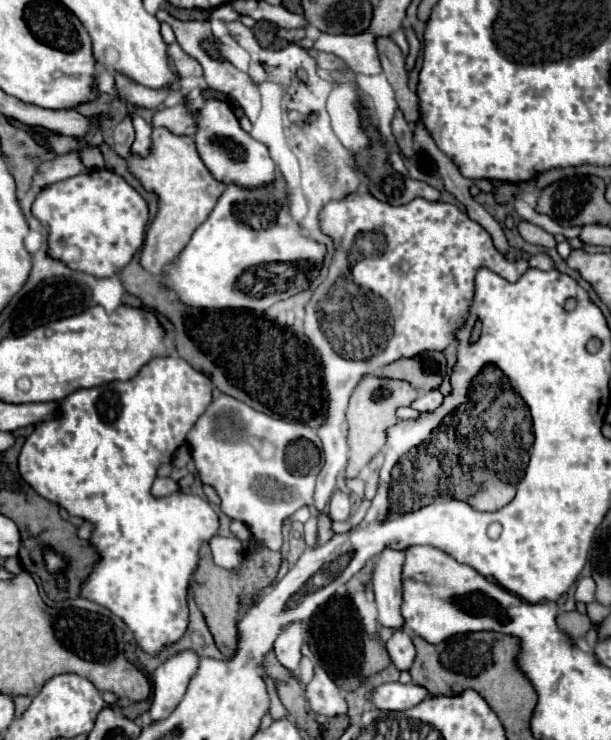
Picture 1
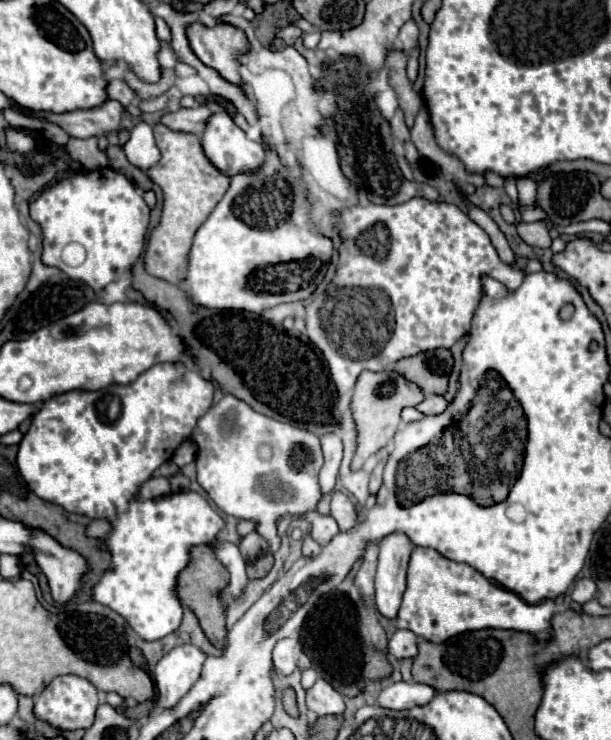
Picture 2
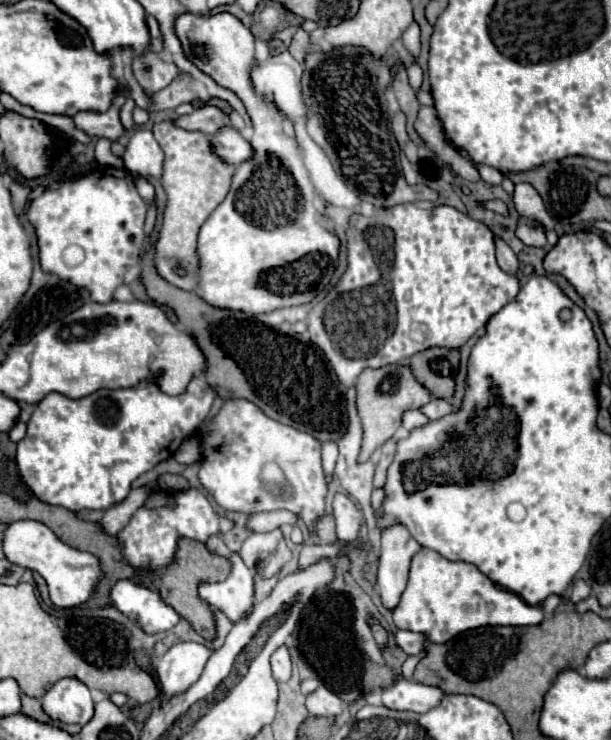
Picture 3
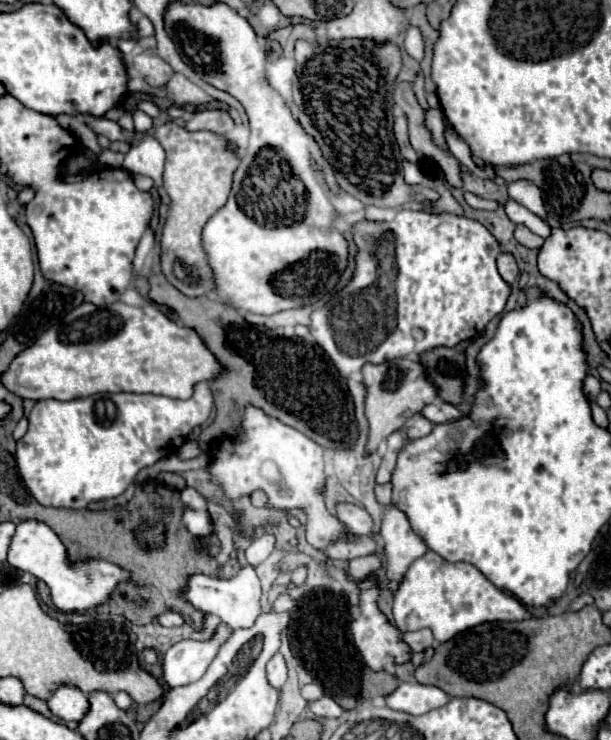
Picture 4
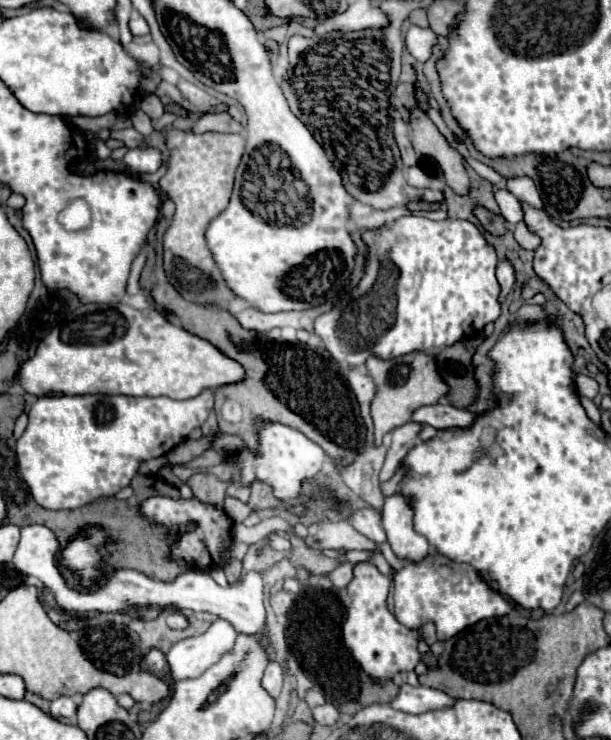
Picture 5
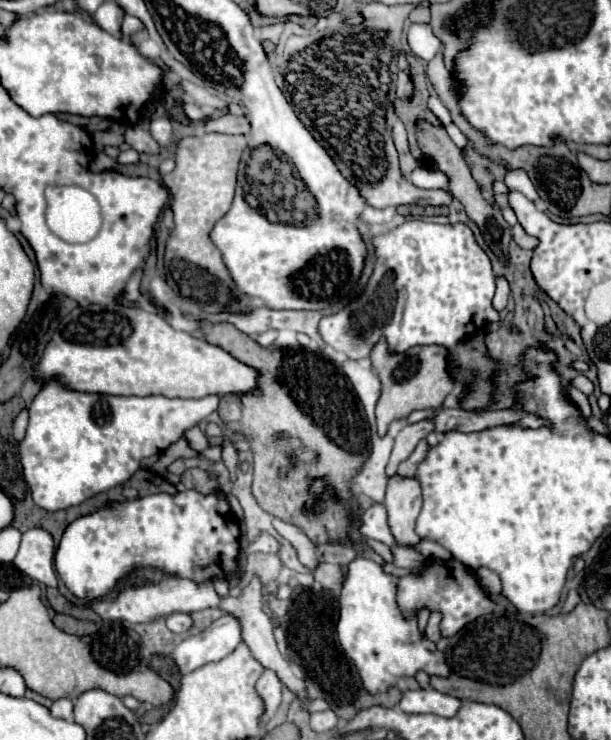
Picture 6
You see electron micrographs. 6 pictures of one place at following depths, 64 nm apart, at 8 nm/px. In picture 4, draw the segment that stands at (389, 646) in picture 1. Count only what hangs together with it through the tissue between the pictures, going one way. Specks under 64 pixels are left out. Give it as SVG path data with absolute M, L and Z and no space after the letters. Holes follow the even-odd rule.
M428 628L416 630L416 632L404 632L402 638L408 644L410 652L422 652L422 650L434 646L434 636L432 636L432 632Z

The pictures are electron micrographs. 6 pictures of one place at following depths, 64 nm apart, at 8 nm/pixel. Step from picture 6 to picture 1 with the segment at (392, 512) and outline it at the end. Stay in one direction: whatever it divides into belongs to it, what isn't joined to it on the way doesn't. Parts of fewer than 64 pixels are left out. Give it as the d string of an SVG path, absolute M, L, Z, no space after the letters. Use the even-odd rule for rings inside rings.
M386 548L376 558L376 570L372 578L376 606L378 606L378 622L384 628L392 628L392 630L402 630L404 626L404 618L400 614L402 562L404 562L404 552Z

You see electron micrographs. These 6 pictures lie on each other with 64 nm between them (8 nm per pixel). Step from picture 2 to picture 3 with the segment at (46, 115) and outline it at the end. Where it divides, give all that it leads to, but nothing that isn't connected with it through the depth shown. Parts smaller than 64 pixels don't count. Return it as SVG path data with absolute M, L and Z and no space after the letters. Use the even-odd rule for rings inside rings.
M116 96L106 112L78 112L72 116L72 122L86 136L104 136L108 140L118 140L124 134L124 126L120 122L122 104L124 96Z

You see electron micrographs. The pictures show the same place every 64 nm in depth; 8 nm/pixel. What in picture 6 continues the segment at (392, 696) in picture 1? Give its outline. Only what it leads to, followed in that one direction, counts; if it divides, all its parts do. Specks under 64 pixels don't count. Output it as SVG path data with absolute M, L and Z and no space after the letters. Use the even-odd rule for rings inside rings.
M418 688L418 690L406 690L396 708L408 714L432 712L432 714L450 718L460 708L460 700L454 696L442 694L434 688Z

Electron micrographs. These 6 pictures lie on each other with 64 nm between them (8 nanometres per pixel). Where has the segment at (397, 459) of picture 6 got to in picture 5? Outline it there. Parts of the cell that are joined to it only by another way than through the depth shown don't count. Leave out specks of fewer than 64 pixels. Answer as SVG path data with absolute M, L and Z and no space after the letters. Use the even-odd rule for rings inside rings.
M408 422L408 424L404 424L404 426L400 426L392 432L392 446L390 446L390 450L386 454L386 462L380 470L380 480L382 482L386 482L394 476L402 458L420 442L420 436L418 436L420 428L422 426L416 424L416 422Z

